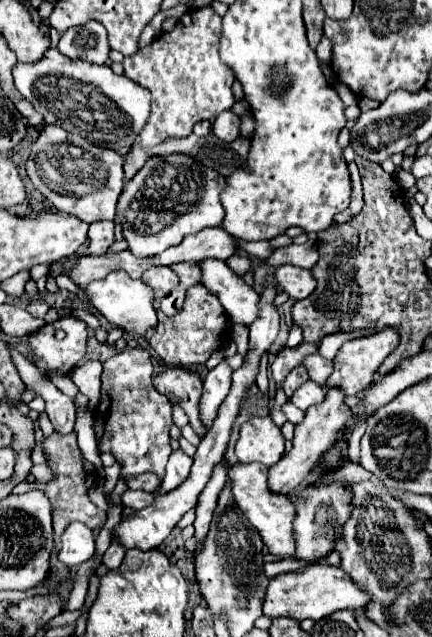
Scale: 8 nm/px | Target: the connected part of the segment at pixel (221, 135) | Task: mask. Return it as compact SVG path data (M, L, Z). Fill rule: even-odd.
M228 109L216 117L212 131L222 141L234 141L240 137L240 117Z

